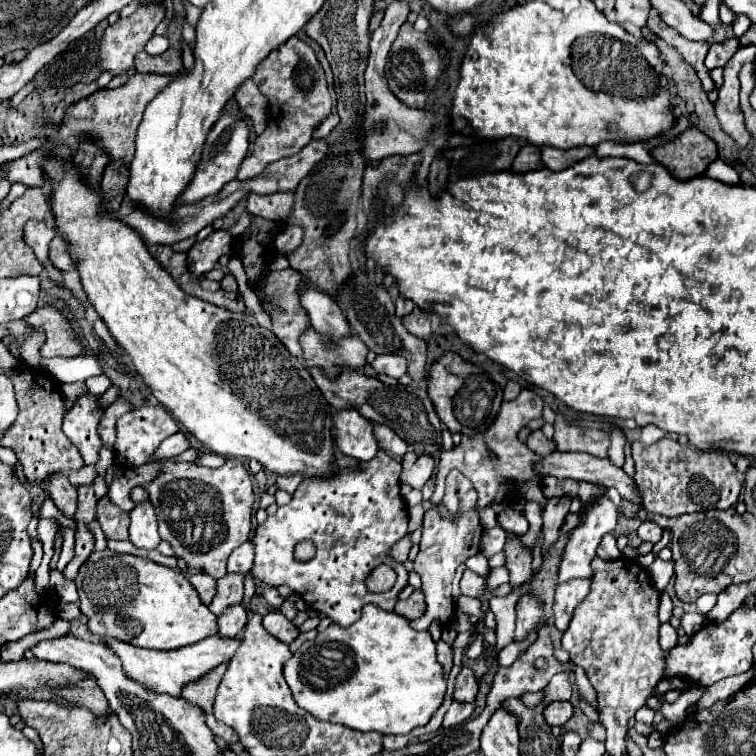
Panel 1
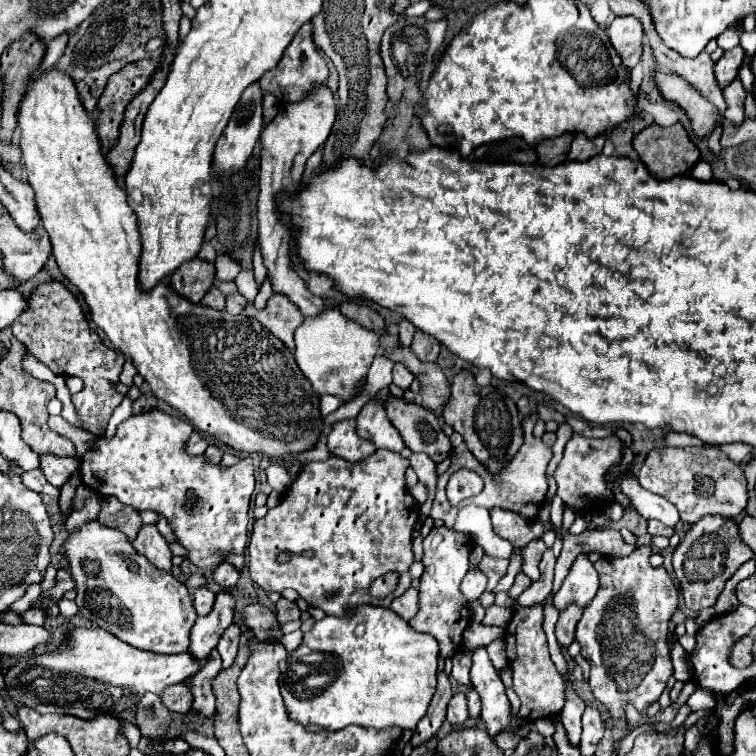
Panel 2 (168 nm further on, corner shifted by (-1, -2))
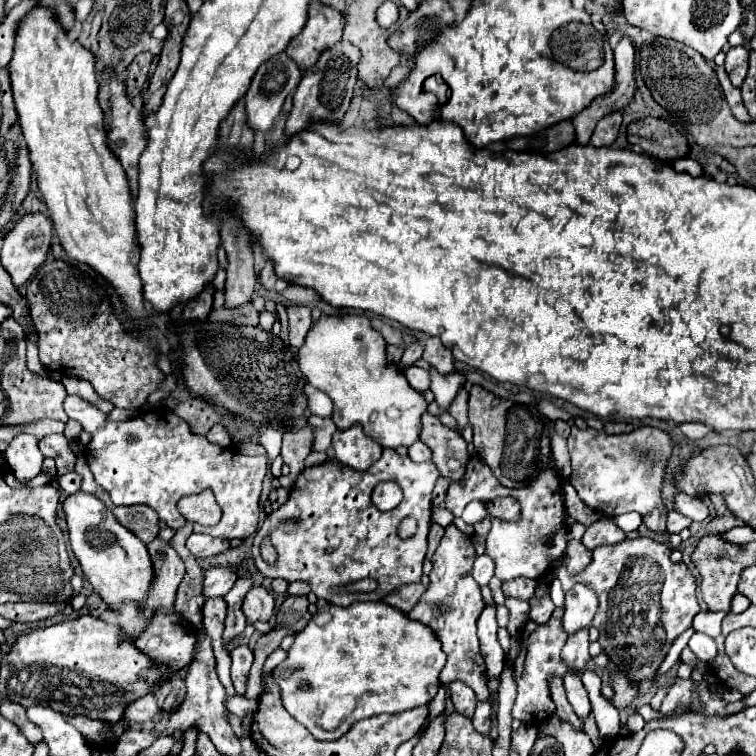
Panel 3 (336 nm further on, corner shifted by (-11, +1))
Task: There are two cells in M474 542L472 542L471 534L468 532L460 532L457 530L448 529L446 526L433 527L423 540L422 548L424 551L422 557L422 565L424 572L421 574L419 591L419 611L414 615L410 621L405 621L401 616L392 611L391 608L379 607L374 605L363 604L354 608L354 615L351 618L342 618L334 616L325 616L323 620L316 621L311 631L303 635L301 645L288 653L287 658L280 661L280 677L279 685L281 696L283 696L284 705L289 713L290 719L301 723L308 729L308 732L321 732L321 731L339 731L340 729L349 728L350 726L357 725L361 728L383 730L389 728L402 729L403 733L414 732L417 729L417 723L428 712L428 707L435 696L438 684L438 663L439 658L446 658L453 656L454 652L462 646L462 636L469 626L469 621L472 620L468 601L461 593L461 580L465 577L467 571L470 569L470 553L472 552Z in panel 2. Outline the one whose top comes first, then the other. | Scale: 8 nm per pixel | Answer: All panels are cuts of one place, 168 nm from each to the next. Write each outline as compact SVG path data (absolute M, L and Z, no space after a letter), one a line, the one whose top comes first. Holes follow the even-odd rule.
M446 526L433 527L423 540L422 548L424 551L422 557L422 565L424 572L421 574L419 591L419 611L413 618L408 621L409 626L413 631L428 633L433 635L439 643L439 654L441 658L453 656L454 652L462 646L462 636L469 626L469 621L472 620L468 601L461 593L461 580L465 577L470 569L470 553L472 552L474 542L472 542L471 534L468 532L460 532L457 530L448 529Z
M363 604L354 608L354 615L351 618L325 616L323 620L316 621L311 631L306 632L302 639L301 645L295 651L288 653L287 658L280 661L279 685L290 719L301 723L305 726L305 729L308 729L308 732L339 731L353 725L378 731L399 728L402 729L403 733L414 732L417 729L417 723L428 712L428 707L435 696L438 684L439 643L433 635L413 631L408 621L402 619L401 616L397 616L397 613L392 611L391 608Z

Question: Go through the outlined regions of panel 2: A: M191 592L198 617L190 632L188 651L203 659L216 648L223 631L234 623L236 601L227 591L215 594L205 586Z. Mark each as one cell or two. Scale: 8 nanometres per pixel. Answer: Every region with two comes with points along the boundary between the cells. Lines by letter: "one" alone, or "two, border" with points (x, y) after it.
A: two, border (216, 594), (210, 611), (198, 616)

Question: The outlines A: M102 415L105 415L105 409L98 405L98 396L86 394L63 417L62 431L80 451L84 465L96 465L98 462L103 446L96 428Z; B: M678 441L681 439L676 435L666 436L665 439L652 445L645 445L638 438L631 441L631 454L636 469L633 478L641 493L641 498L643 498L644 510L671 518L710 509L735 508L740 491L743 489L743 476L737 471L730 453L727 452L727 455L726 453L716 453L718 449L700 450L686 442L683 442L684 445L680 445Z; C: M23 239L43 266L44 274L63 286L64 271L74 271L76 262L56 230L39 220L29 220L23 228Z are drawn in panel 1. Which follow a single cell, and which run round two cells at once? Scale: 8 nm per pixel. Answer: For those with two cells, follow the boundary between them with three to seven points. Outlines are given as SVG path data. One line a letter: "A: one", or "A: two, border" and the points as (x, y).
A: one
B: one
C: two, border (57, 234), (48, 244), (47, 258), (51, 264), (62, 271)

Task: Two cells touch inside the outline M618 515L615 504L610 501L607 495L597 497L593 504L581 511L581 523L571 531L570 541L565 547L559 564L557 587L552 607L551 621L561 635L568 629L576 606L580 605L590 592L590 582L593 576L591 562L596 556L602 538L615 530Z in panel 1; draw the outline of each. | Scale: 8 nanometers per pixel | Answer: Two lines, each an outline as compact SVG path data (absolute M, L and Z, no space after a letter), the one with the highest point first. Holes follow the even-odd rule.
M607 495L597 497L593 504L581 511L581 523L571 531L570 541L565 547L561 563L559 564L557 584L562 584L571 579L591 580L593 576L591 562L596 556L598 545L600 545L600 541L602 541L604 536L613 533L614 528L616 528L618 515L615 504L610 501Z
M571 579L557 584L551 621L561 635L568 629L576 606L580 605L590 592L590 582L591 580L586 579Z

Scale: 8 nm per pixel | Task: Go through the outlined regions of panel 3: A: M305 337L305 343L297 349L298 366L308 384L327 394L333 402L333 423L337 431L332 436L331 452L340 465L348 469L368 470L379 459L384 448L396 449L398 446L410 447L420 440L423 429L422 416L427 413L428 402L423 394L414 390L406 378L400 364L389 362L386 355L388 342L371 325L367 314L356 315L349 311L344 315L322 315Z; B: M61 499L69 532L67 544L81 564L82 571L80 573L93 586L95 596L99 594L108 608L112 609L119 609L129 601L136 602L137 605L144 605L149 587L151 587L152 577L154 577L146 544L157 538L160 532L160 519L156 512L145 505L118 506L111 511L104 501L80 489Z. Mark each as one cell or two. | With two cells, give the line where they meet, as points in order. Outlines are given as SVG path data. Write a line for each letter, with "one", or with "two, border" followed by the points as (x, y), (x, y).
A: two, border (338, 429), (358, 424), (383, 449)
B: two, border (112, 511), (114, 517), (132, 531), (145, 545)

